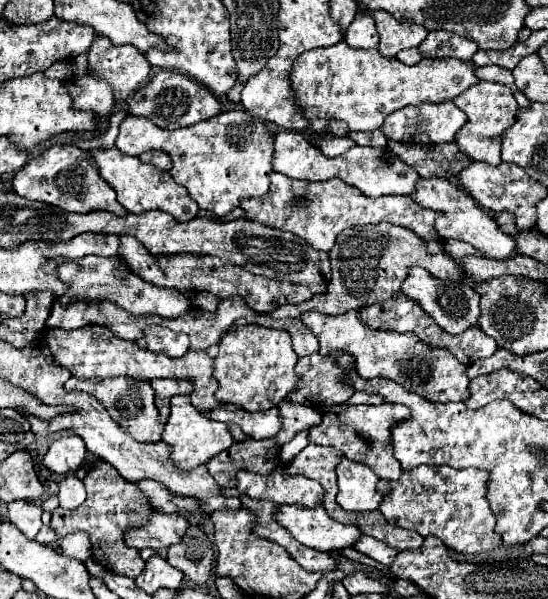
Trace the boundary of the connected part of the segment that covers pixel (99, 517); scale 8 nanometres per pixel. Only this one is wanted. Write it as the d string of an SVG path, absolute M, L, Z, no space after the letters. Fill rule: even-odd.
M102 460L93 462L92 470L84 478L84 486L88 490L86 502L74 510L56 508L52 512L50 526L60 536L72 534L76 530L88 532L90 542L92 542L92 558L94 560L102 562L106 566L106 570L110 570L114 574L136 578L144 570L144 560L140 558L138 550L126 546L124 530L146 525L150 518L150 512L152 512L149 499L142 494L136 484L126 481L113 466Z

